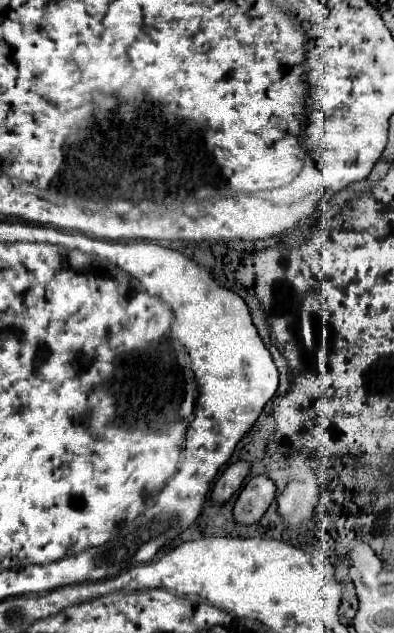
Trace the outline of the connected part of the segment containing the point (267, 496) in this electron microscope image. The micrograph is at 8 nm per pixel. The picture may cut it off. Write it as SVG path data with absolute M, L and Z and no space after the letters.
M267 476L251 478L245 488L239 492L233 514L235 520L241 524L255 524L269 508L271 500L275 498L275 484Z

